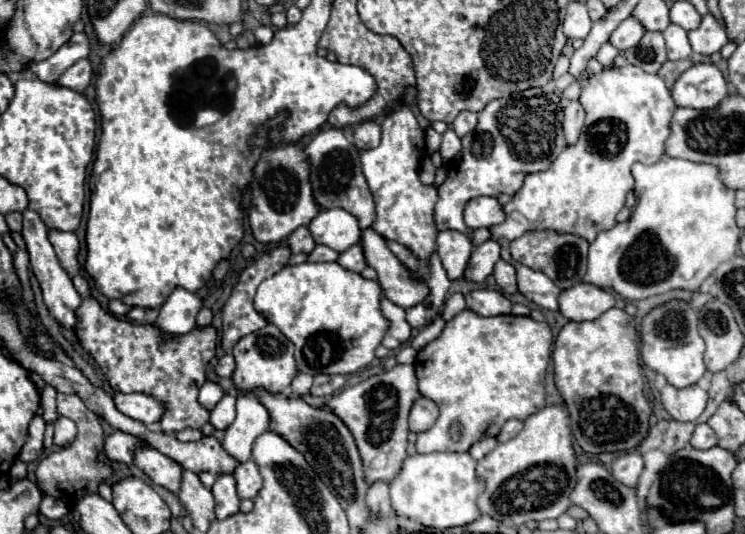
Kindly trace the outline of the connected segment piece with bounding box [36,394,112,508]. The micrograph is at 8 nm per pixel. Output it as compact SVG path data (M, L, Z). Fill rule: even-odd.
M58 394L58 414L74 420L78 426L78 434L72 444L68 444L66 448L60 448L58 452L46 456L40 462L40 466L36 468L36 478L38 478L38 486L48 496L56 496L64 500L68 508L72 508L72 504L76 504L80 496L88 492L96 492L98 484L112 476L112 468L98 460L98 454L104 448L104 432L102 432L100 420L94 412L86 408L86 404L76 394Z

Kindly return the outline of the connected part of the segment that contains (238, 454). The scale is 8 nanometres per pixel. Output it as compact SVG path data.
M240 394L236 402L236 420L224 430L222 446L238 462L252 458L254 440L268 430L268 412L248 394Z

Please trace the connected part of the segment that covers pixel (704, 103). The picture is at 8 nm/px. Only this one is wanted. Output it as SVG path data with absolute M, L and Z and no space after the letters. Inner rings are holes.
M694 64L674 84L672 98L686 108L712 108L728 94L728 84L714 64Z

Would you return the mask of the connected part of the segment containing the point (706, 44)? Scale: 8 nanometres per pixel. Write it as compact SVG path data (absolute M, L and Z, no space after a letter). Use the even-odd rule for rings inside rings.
M706 14L702 16L702 24L696 30L688 32L688 40L694 52L710 56L714 52L720 52L720 48L728 42L728 36L716 18L712 14Z

